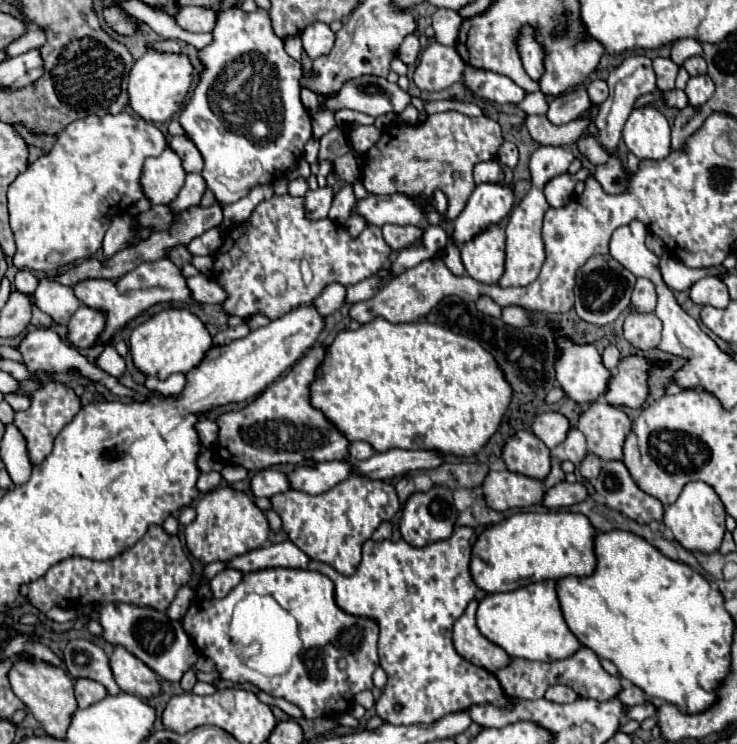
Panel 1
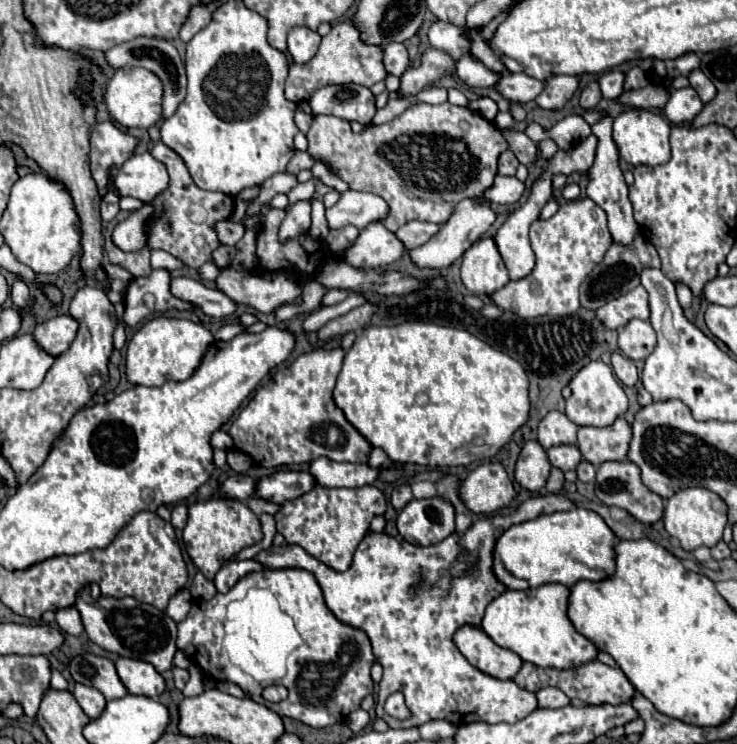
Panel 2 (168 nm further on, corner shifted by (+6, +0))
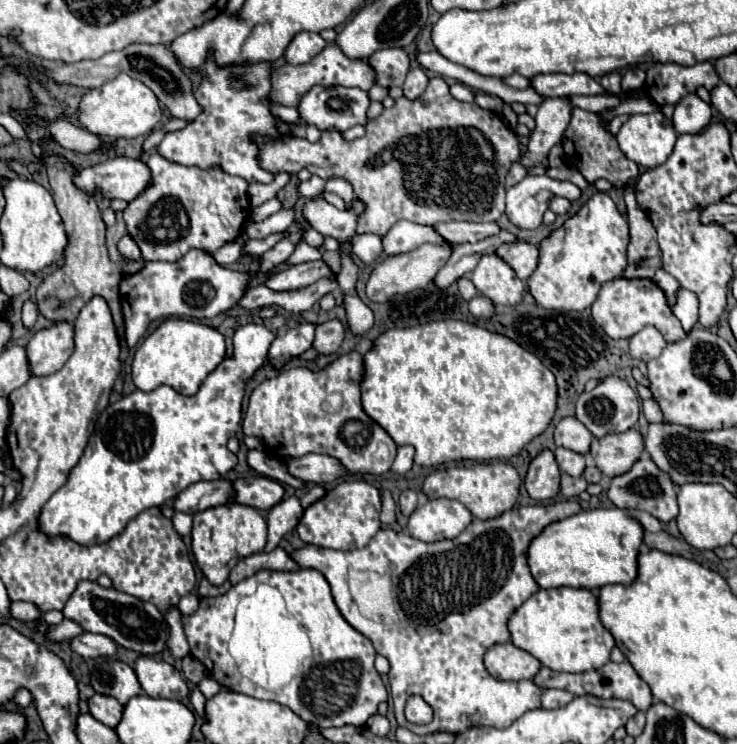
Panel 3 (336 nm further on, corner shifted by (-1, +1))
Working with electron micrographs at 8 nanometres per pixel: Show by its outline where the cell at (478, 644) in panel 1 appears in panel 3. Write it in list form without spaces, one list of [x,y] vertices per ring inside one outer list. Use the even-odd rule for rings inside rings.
[[[512,642],[492,646],[484,656],[484,664],[496,680],[532,680],[542,666],[538,658]]]

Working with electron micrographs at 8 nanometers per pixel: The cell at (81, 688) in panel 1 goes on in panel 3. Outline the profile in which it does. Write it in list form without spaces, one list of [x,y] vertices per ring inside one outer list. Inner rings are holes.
[[[94,694],[88,702],[90,706],[90,714],[102,722],[108,728],[116,728],[120,718],[122,718],[122,704],[118,704],[112,696],[102,696],[102,694]]]

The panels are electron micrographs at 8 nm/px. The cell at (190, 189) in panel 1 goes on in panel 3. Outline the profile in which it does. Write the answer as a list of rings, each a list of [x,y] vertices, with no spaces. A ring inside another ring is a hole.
[[[128,234],[118,242],[118,252],[120,252],[126,260],[140,260],[140,250],[138,250],[136,242],[132,242],[132,238],[130,238]]]

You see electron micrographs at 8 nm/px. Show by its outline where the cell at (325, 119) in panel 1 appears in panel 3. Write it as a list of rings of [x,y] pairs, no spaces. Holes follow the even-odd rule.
[[[272,105],[271,113],[286,122],[297,122],[300,114],[297,107],[288,107],[282,105]]]

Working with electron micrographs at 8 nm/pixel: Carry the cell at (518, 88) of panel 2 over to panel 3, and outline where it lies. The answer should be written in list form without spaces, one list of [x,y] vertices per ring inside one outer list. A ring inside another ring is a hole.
[[[584,72],[576,74],[540,74],[532,78],[532,88],[546,96],[546,98],[556,98],[556,96],[572,96],[572,94],[608,94],[598,80]]]

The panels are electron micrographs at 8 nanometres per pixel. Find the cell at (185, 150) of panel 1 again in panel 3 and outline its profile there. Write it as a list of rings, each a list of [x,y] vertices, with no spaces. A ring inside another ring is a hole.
[[[156,152],[148,156],[146,164],[152,182],[122,212],[126,232],[138,244],[144,260],[176,262],[190,248],[200,248],[212,254],[242,234],[250,214],[248,182],[224,174],[220,166],[210,166],[208,170],[180,166],[164,160]]]

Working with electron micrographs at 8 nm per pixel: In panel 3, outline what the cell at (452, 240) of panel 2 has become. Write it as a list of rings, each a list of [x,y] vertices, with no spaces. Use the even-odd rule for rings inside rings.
[[[424,244],[424,246],[420,246],[420,248],[416,248],[416,250],[408,252],[408,254],[396,254],[392,258],[386,256],[370,272],[370,278],[366,282],[366,296],[372,302],[388,302],[396,294],[408,294],[408,292],[426,288],[434,280],[436,272],[446,264],[450,254],[452,254],[450,244],[444,244],[444,246]]]

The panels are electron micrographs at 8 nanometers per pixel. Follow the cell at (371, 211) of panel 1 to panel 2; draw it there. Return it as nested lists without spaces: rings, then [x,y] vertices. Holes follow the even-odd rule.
[[[351,189],[341,193],[341,199],[331,209],[327,209],[327,221],[331,229],[345,227],[347,223],[363,229],[373,221],[383,221],[385,215],[389,215],[389,205],[385,203],[385,199],[373,193]]]

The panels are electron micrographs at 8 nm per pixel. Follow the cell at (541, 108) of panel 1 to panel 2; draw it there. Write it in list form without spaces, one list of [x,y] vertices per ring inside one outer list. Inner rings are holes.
[[[479,97],[477,101],[471,101],[471,103],[469,103],[469,109],[475,111],[475,113],[479,113],[481,117],[485,117],[485,119],[489,119],[489,121],[493,121],[495,115],[497,115],[497,105],[495,105],[495,101],[493,101],[493,99],[487,99],[487,97]]]

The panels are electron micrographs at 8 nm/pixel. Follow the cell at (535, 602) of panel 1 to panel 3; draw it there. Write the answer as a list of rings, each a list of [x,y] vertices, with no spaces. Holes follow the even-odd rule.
[[[550,588],[550,590],[538,590],[532,594],[508,620],[508,630],[512,636],[512,642],[536,656],[544,666],[558,670],[558,672],[588,672],[604,666],[610,662],[610,652],[616,646],[612,634],[604,628],[598,614],[598,598],[592,590],[586,588]]]

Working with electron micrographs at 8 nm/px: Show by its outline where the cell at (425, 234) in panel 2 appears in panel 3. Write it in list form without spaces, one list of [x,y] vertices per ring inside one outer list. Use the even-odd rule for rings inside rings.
[[[440,222],[434,224],[434,228],[452,244],[462,244],[462,242],[480,242],[488,236],[494,236],[500,232],[500,226],[496,222]]]

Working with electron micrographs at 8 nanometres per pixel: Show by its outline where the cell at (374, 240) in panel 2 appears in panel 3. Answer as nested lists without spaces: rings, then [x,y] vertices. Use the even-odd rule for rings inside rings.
[[[396,222],[390,232],[382,238],[384,242],[384,252],[386,256],[394,256],[394,254],[404,254],[410,250],[416,250],[418,246],[430,242],[430,244],[446,244],[444,238],[440,238],[440,234],[436,234],[436,230],[432,230],[432,226],[424,226],[424,224],[414,224],[414,222]]]

